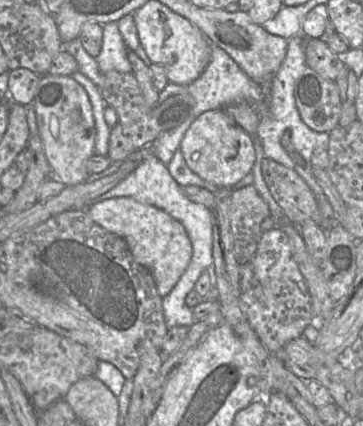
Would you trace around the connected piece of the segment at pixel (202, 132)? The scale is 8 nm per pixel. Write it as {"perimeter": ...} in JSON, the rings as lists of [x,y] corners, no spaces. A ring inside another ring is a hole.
{"perimeter":[[[223,109],[199,115],[186,131],[179,150],[191,171],[218,187],[233,187],[251,172],[256,158],[252,137]]]}

